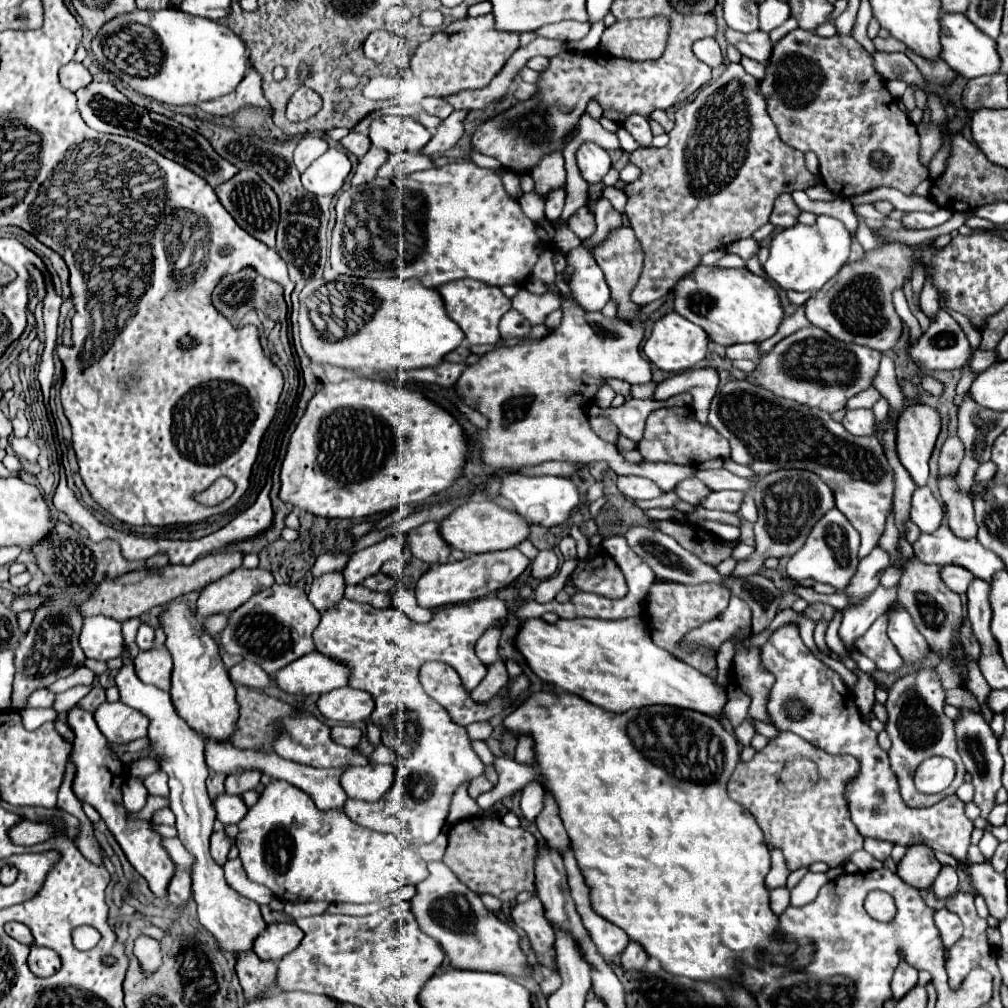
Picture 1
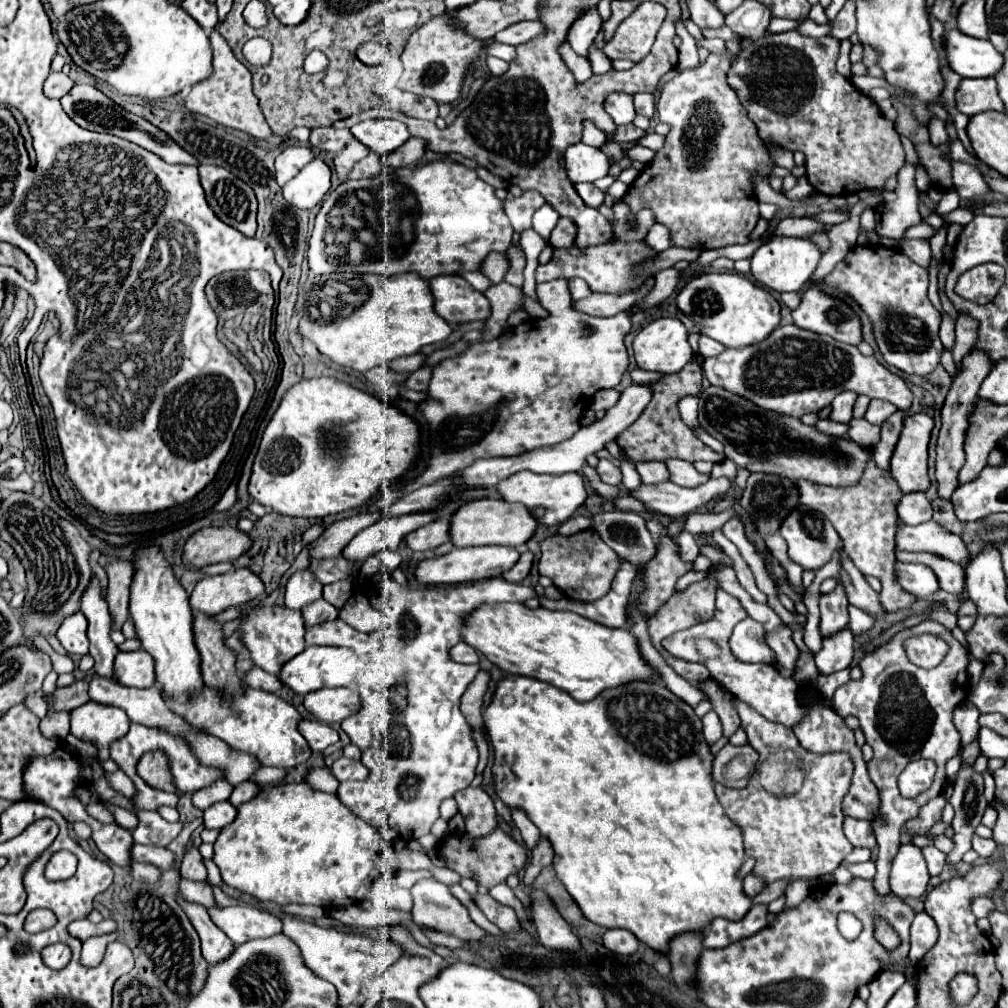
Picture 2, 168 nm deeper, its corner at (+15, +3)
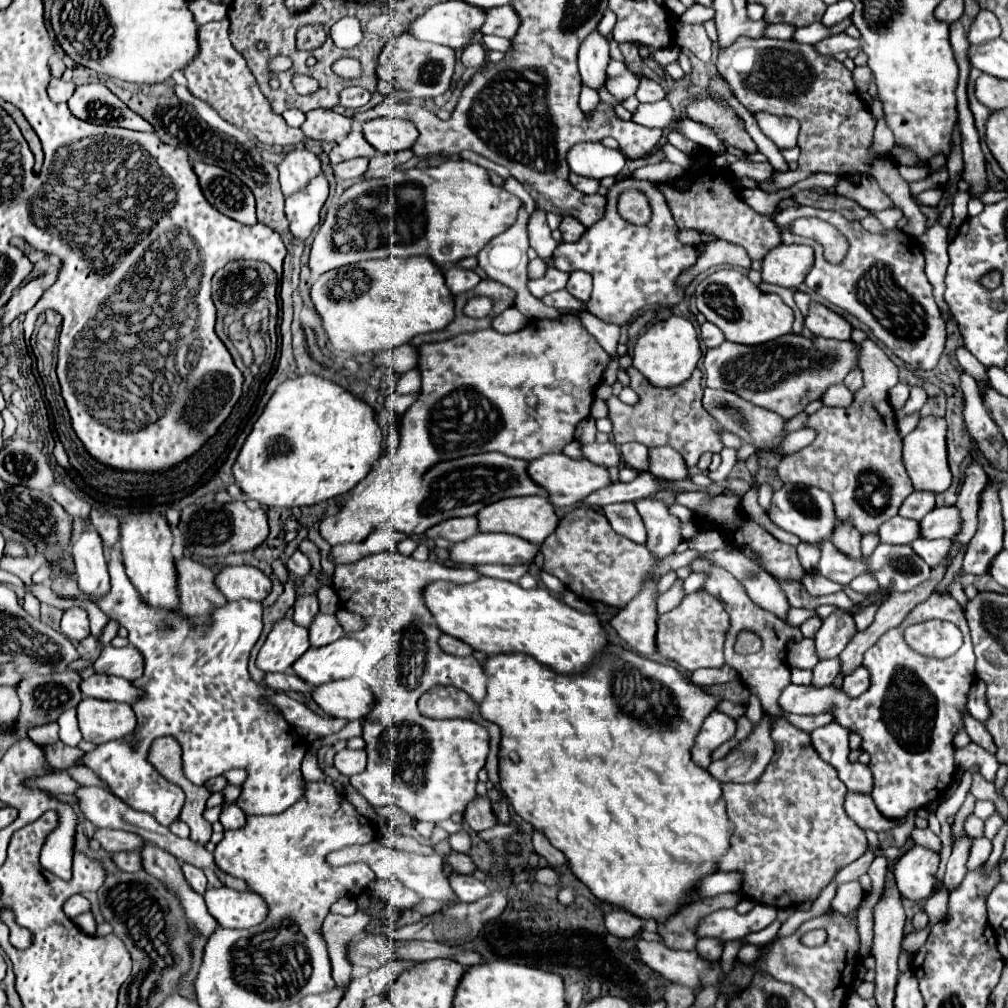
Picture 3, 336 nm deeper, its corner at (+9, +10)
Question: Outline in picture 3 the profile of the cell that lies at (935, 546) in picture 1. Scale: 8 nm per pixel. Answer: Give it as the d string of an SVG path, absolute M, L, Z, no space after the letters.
M902 516L890 518L890 522L884 522L882 530L878 530L882 544L912 544L914 540L922 538L920 534L920 522L908 520Z

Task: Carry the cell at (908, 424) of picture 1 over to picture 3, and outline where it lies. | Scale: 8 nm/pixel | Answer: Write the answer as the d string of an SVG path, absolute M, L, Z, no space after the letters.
M940 416L920 418L918 426L902 442L904 442L904 466L910 474L912 486L916 490L944 492L952 484L952 474L948 470L946 458L946 420Z

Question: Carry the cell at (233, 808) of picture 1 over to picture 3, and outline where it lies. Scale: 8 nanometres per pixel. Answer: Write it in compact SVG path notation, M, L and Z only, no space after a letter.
M226 804L222 808L220 822L222 822L224 830L234 830L234 828L240 828L246 822L246 814L240 810L238 804Z

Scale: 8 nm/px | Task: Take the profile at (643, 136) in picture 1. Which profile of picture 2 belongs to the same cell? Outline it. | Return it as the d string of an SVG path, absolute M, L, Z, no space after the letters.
M610 93L610 97L604 101L604 109L614 119L616 125L632 123L632 119L636 115L632 95L628 95L628 93Z

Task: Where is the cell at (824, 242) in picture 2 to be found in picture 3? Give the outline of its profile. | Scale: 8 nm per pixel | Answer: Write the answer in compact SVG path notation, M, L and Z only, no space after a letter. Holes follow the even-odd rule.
M810 206L786 208L774 216L774 222L782 230L784 244L808 244L816 252L816 262L806 284L810 290L818 292L832 304L848 310L860 322L864 322L872 334L882 340L900 360L912 368L932 370L936 368L946 342L946 324L940 318L940 310L932 298L932 286L924 272L924 256L918 240L906 236L904 232L890 230L888 234L870 234L860 222L850 222L838 212L818 210ZM804 216L816 216L832 226L836 226L848 240L850 248L846 258L840 264L830 264L824 258L822 246L812 238L794 236L790 226L794 220Z

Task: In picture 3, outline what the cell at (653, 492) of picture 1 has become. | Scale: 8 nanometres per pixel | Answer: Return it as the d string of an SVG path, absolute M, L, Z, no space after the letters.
M612 442L588 444L588 446L582 446L582 452L586 454L586 458L590 462L604 466L604 468L612 468L612 466L620 464L620 452L618 452L616 444L612 444Z

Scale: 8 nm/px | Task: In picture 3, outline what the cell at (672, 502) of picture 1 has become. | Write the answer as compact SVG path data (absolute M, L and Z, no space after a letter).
M589 416L578 424L575 437L582 444L589 444L595 441L596 434L595 419Z

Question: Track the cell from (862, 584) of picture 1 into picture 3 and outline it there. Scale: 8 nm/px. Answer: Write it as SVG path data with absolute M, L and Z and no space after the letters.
M836 608L828 618L822 620L820 630L816 632L818 656L820 658L838 656L854 634L856 634L854 616L844 608Z

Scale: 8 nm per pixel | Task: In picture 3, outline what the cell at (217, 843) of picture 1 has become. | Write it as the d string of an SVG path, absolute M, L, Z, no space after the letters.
M182 864L182 872L184 872L188 884L190 884L196 892L204 894L204 890L206 890L206 876L204 876L204 872L198 870L196 866L190 866L190 864Z

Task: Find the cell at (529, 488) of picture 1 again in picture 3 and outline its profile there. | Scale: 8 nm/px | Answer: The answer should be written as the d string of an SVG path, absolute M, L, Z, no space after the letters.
M544 454L542 458L536 458L536 460L528 462L526 472L532 478L532 482L536 482L540 488L546 490L544 496L550 500L550 504L554 508L576 506L582 500L586 500L586 496L590 496L592 492L610 484L610 476L608 476L606 468L596 466L588 460L570 460L564 454Z

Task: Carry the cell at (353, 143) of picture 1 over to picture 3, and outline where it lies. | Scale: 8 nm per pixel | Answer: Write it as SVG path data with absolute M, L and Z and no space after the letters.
M312 110L306 114L306 122L302 124L302 132L308 138L322 142L340 142L352 130L352 118L340 116L332 110Z

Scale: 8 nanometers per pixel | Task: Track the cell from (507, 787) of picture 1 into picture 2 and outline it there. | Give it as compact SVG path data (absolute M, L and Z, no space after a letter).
M522 675L502 677L496 685L496 693L490 705L482 713L494 750L492 767L494 791L504 801L506 807L524 811L528 819L540 829L540 833L548 837L554 849L556 875L564 883L572 899L578 903L584 917L606 929L616 929L616 927L630 929L646 947L662 953L668 951L668 943L674 935L680 935L684 931L706 929L708 923L712 923L712 919L716 917L724 917L730 921L742 919L752 907L750 897L742 889L742 881L736 877L736 871L744 863L742 831L726 817L720 801L716 799L714 781L710 777L714 757L710 755L708 743L702 735L702 721L696 717L694 709L682 699L678 699L664 685L650 683L650 681L630 681L616 689L606 689L604 695L600 693L598 697L586 703L572 699L566 691L556 689L548 683L542 683L542 681L520 683L520 681L532 681L532 677L522 677Z

